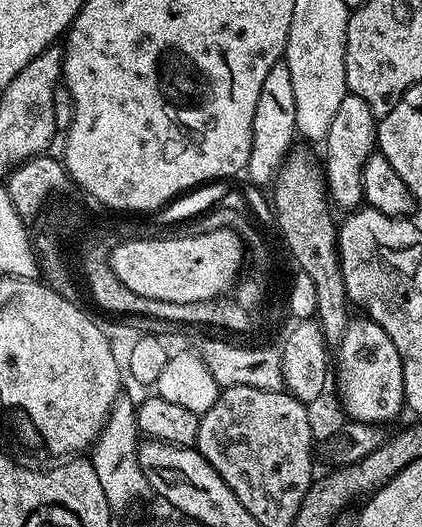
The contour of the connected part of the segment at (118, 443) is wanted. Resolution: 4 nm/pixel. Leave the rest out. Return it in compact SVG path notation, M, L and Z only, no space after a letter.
M120 395L111 411L111 417L101 435L92 445L89 452L91 465L100 479L101 490L105 493L106 501L114 511L130 504L134 497L148 495L149 487L144 471L137 462L138 445L141 438L139 427L136 424L136 403L127 395Z

